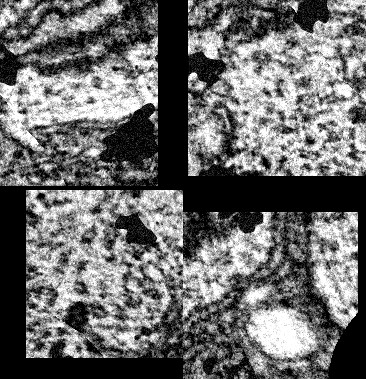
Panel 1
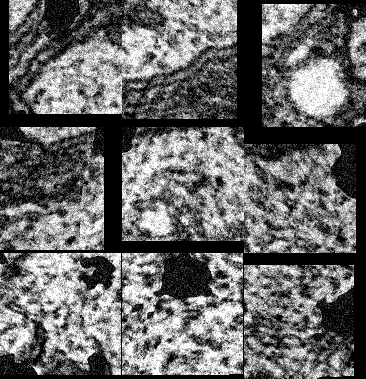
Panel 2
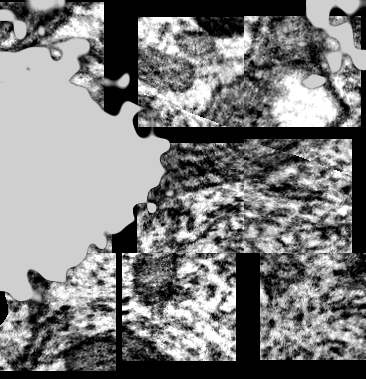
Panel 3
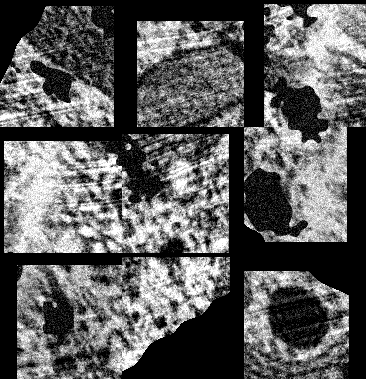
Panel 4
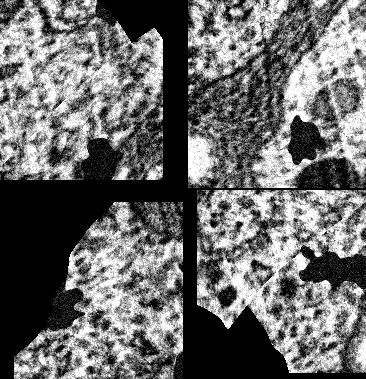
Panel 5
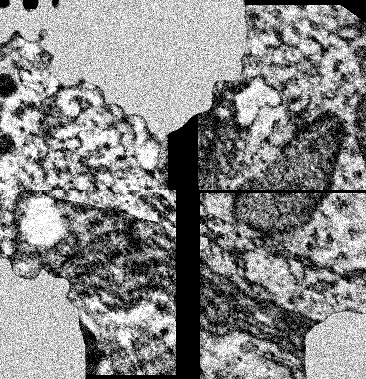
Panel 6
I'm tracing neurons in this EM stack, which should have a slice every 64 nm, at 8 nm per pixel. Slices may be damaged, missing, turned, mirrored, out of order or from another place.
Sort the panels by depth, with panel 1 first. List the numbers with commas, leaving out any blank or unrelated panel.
1, 2, 5, 3, 6, 4

